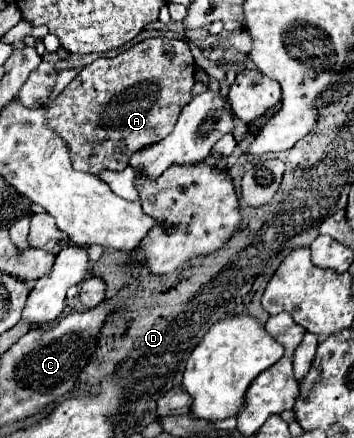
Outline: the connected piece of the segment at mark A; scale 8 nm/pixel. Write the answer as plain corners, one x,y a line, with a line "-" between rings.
148,38
116,58
98,58
84,66
46,110
46,120
68,142
74,168
88,174
124,170
134,152
172,132
180,110
192,98
192,86
194,58
188,42

